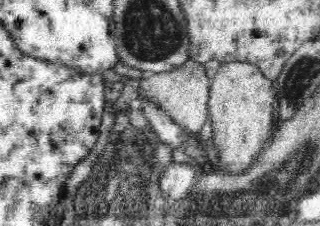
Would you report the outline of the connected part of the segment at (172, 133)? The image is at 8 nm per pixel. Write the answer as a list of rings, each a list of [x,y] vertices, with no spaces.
[[[138,94],[137,98],[142,100],[141,107],[143,113],[145,113],[147,121],[150,122],[152,129],[155,130],[158,137],[162,138],[162,142],[175,148],[181,148],[181,146],[183,146],[183,140],[185,140],[183,136],[185,136],[187,130],[169,118],[161,108],[159,108],[158,104],[149,102],[142,94]]]

